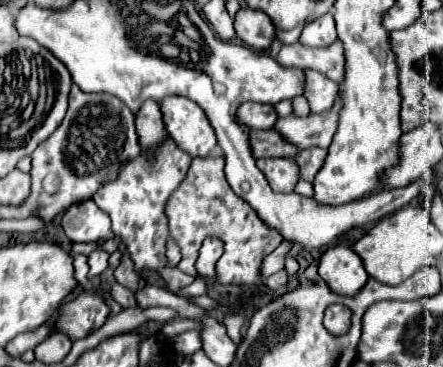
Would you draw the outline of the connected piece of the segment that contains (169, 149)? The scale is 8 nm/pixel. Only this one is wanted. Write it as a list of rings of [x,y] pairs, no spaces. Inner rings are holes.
[[[164,139],[156,149],[150,149],[152,153],[142,153],[138,159],[132,159],[118,175],[116,181],[108,183],[106,187],[100,187],[94,195],[96,205],[110,215],[112,219],[112,233],[122,237],[122,241],[128,247],[130,259],[136,265],[136,271],[140,269],[154,269],[158,271],[170,291],[178,291],[194,281],[194,277],[182,273],[178,267],[168,269],[166,267],[166,239],[168,239],[168,225],[164,215],[164,203],[170,197],[170,193],[180,185],[180,181],[186,177],[186,171],[190,167],[192,157],[178,149],[174,139]]]

